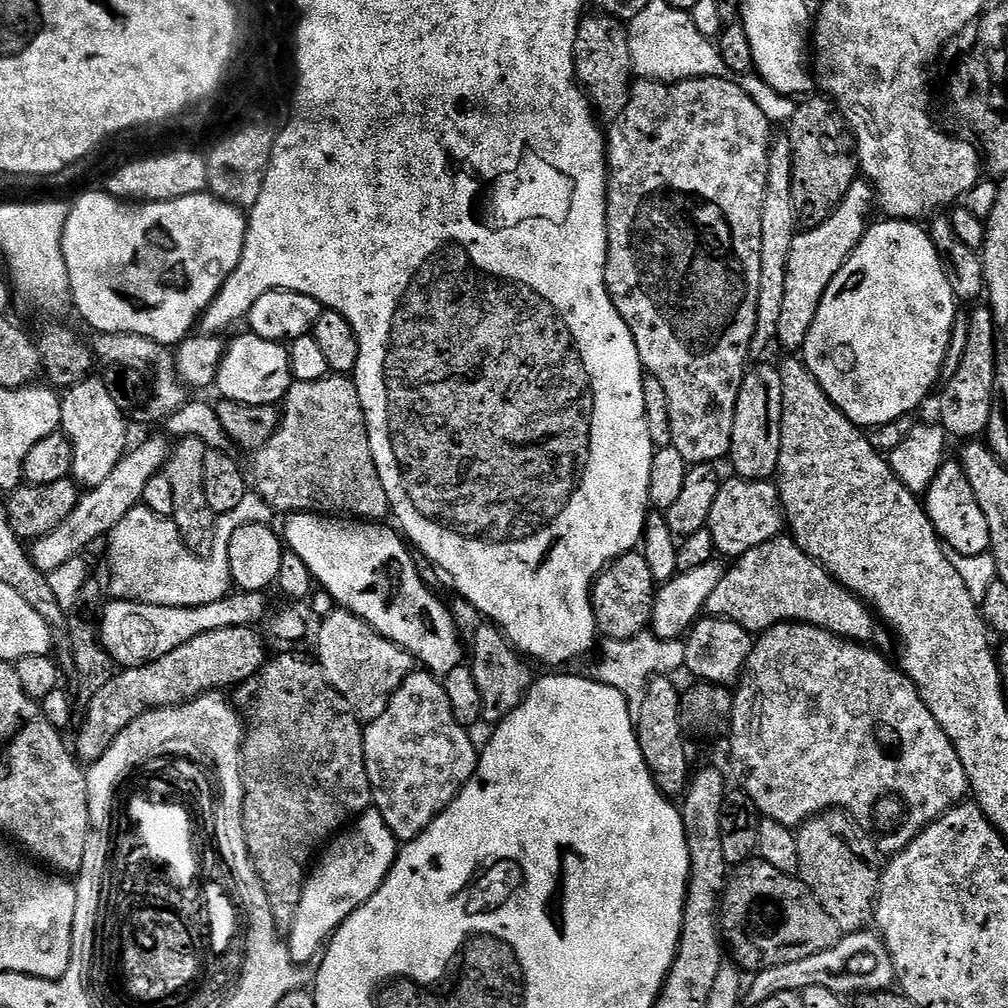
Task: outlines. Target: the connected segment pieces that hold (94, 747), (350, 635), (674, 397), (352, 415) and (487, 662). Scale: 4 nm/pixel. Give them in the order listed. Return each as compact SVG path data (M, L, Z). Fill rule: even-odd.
M230 626L210 630L182 646L170 650L162 658L136 668L124 668L110 678L106 686L91 693L84 725L74 740L74 755L81 765L91 766L110 750L114 738L140 715L158 708L171 708L198 699L206 692L226 690L230 684L240 684L257 675L270 659L262 637L252 626Z
M335 610L320 624L320 633L316 636L316 652L318 663L330 686L346 698L351 706L352 713L362 722L378 718L388 708L390 698L402 686L402 682L414 670L412 655L405 648L399 648L393 640L387 640L382 634L378 634L366 623L361 616L355 616L350 610Z
M706 77L701 80L681 80L674 84L666 84L659 80L640 80L639 82L633 83L632 93L626 102L626 110L622 110L622 114L616 117L611 128L610 143L606 148L610 161L610 187L608 190L608 257L606 258L606 286L608 287L608 293L614 302L614 306L618 310L618 314L624 319L626 326L630 326L630 334L638 346L640 363L643 364L645 373L654 378L658 378L658 382L662 382L662 390L666 390L666 402L670 402L672 447L678 450L678 454L682 454L682 458L690 466L695 466L697 464L715 465L717 463L716 460L722 459L723 456L725 459L732 451L734 410L738 406L738 394L740 393L740 387L744 381L745 371L750 364L750 349L752 346L752 339L754 338L754 330L756 329L756 319L758 318L758 281L760 281L762 275L762 204L766 198L766 190L768 189L768 162L770 159L770 149L774 143L774 135L772 136L774 125L772 121L766 118L766 114L762 114L762 110L758 110L758 106L754 106L754 98L750 98L750 94L746 94L746 90L737 83L735 79Z
M329 374L318 381L293 383L282 401L280 425L266 446L255 449L256 461L250 468L254 491L277 513L343 514L365 522L380 522L390 512L388 495L378 478L374 454L370 450L368 423L358 398L355 379L344 374Z
M480 622L470 640L470 667L474 682L478 682L478 694L482 694L482 717L492 726L505 720L524 700L524 695L533 686L533 665L512 646L512 641L504 635L495 623Z

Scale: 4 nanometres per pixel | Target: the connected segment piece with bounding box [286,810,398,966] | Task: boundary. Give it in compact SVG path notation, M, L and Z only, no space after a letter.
M375 810L361 812L351 826L345 827L323 849L324 857L322 852L304 881L294 922L286 932L286 943L296 964L307 966L312 959L317 959L318 953L327 945L342 921L351 912L358 910L358 906L366 903L378 890L378 886L382 886L390 874L397 851L396 835L390 826L386 826L382 814Z

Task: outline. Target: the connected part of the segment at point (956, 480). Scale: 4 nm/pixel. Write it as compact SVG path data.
M959 462L942 464L927 491L923 493L922 503L934 530L952 552L978 556L991 549L990 526L986 526L986 518L978 507L978 498L974 498L974 490L970 490L970 482L966 482L966 474Z

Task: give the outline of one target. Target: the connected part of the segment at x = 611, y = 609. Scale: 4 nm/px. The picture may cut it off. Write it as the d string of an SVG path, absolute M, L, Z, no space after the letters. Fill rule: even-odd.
M639 551L628 552L607 565L592 586L592 613L599 635L625 640L645 631L652 622L657 587L657 580L650 574L650 566Z

